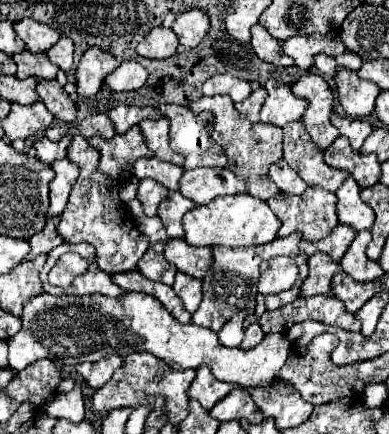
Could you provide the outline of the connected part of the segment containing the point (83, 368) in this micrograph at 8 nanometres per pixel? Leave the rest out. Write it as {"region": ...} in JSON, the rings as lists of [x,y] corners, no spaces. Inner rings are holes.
{"region":[[[108,356],[108,358],[98,360],[98,362],[82,362],[76,366],[76,370],[86,380],[88,386],[98,390],[106,380],[110,380],[114,370],[118,370],[120,366],[122,366],[120,356]]]}

